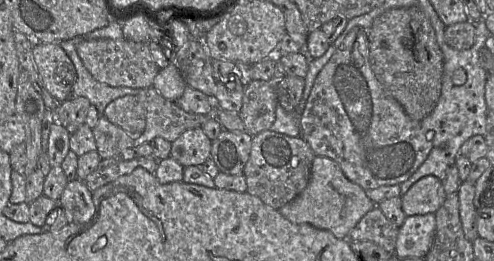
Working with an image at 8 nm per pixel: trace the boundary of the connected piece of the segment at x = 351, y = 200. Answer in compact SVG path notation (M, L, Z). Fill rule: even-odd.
M316 156L306 188L278 211L292 223L309 224L330 231L338 239L348 240L352 229L375 206L367 192L345 176L339 163L326 156Z

